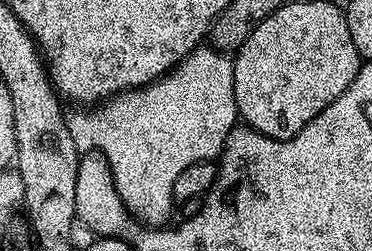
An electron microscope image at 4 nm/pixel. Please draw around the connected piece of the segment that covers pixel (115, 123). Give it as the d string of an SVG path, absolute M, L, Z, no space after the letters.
M201 44L163 78L134 90L125 90L93 110L96 110L93 114L80 114L71 119L70 129L77 147L81 151L101 150L108 161L107 173L124 205L144 221L141 223L163 227L167 223L164 221L174 214L174 183L178 176L194 164L219 159L226 140L238 125L232 58L211 45Z

